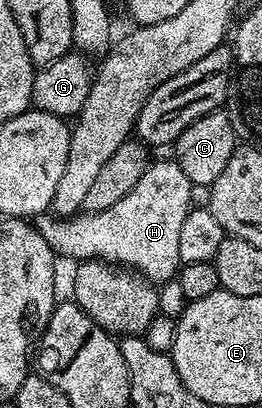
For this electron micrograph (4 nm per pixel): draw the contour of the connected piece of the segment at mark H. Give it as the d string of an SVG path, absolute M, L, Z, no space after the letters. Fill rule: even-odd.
M174 159L153 160L142 179L138 179L114 207L106 207L106 211L97 213L81 212L75 217L41 220L38 228L53 254L61 258L76 257L77 262L109 261L112 265L131 269L153 283L171 281L182 264L178 242L182 222L193 208L191 187L190 179L186 179L182 167L178 167Z

